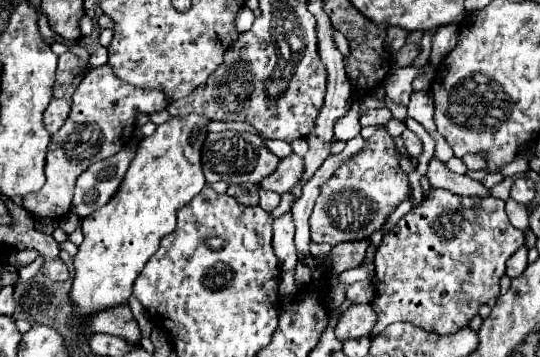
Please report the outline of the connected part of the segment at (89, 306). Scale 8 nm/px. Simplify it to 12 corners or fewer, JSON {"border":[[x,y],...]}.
{"border":[[209,119],[139,143],[117,195],[81,221],[75,335],[133,283],[207,185]]}

